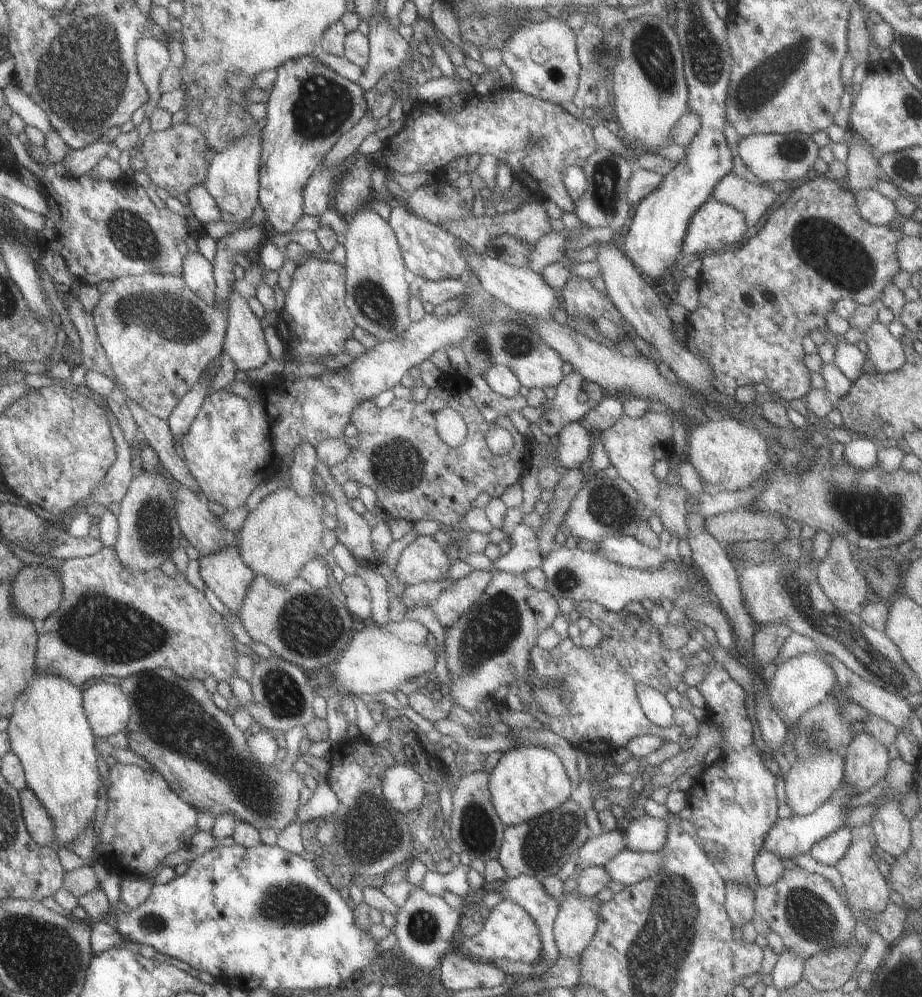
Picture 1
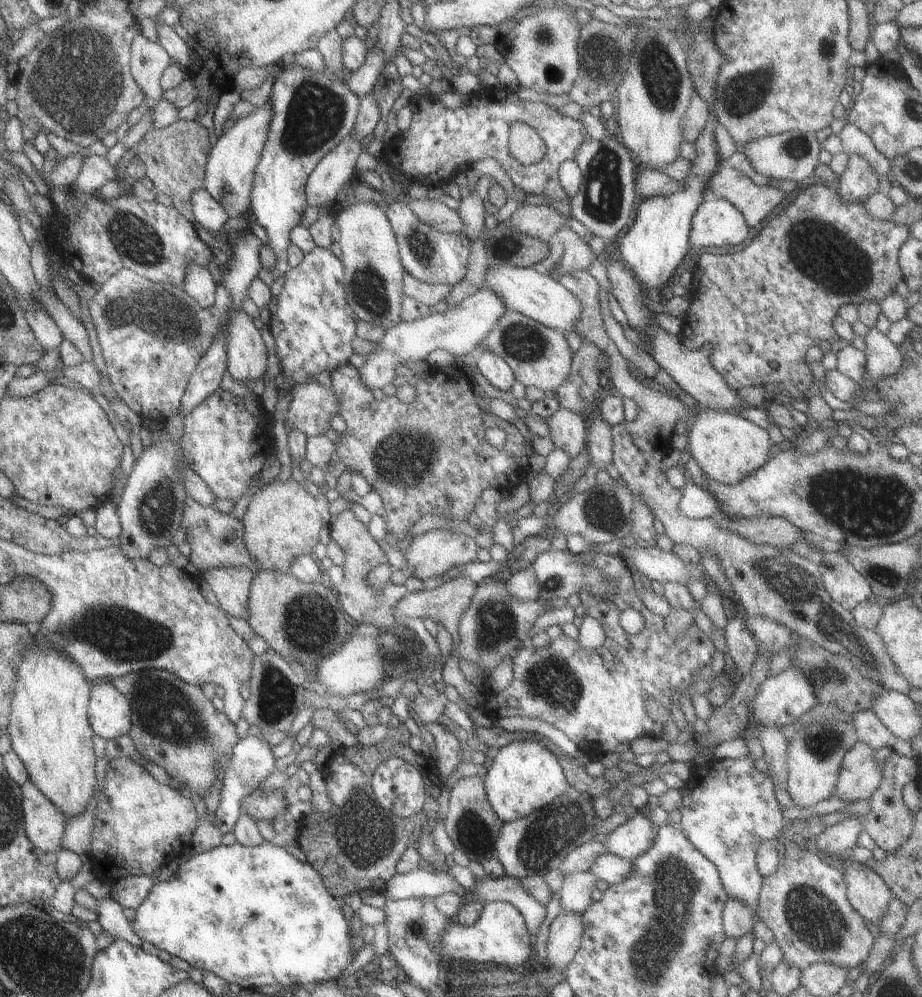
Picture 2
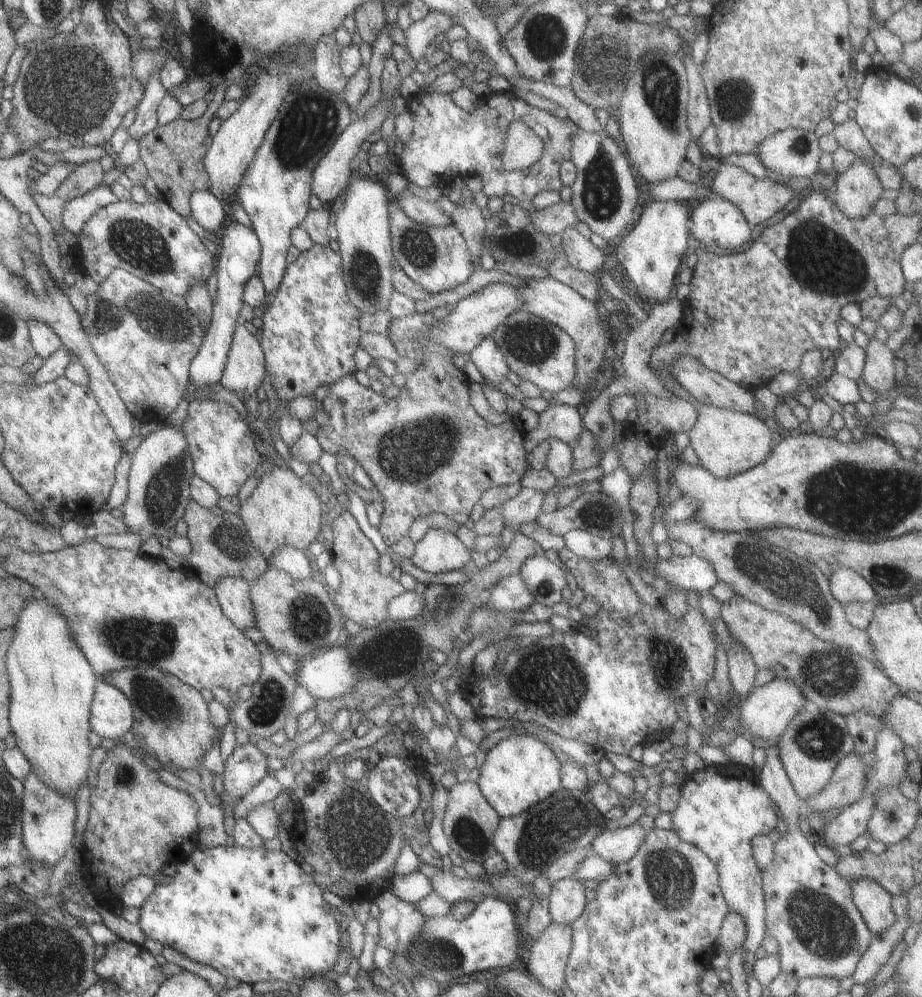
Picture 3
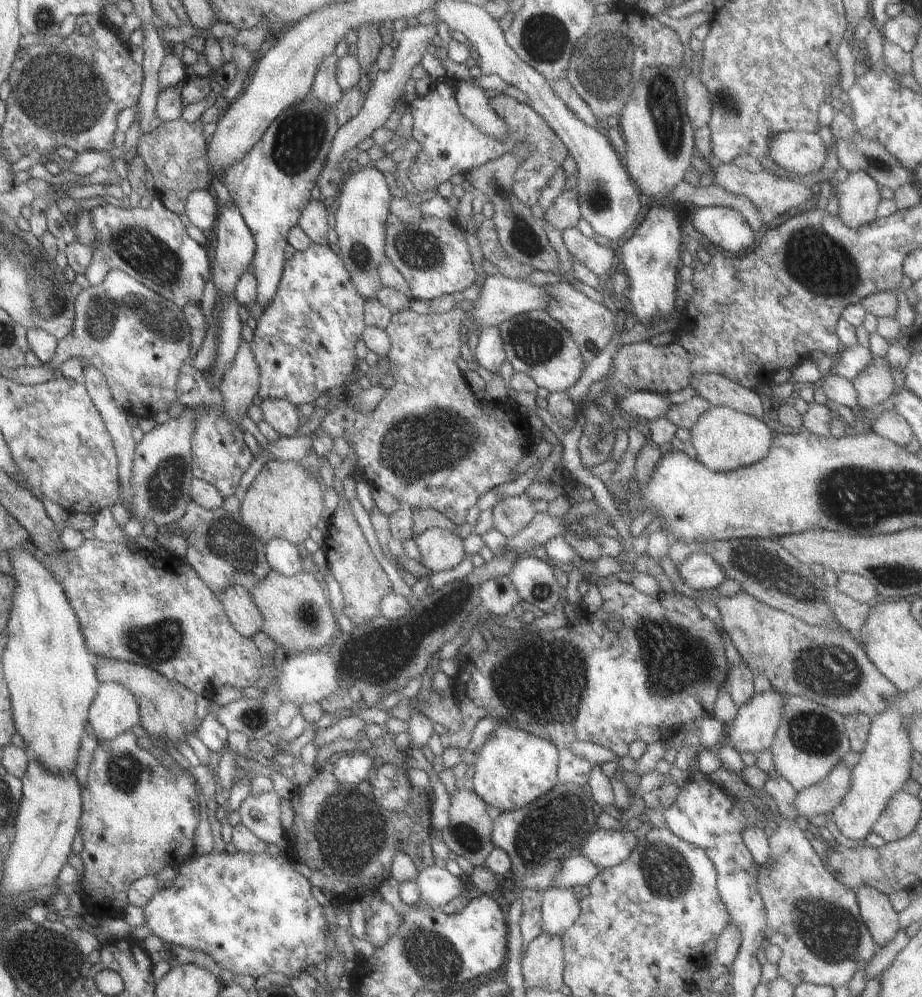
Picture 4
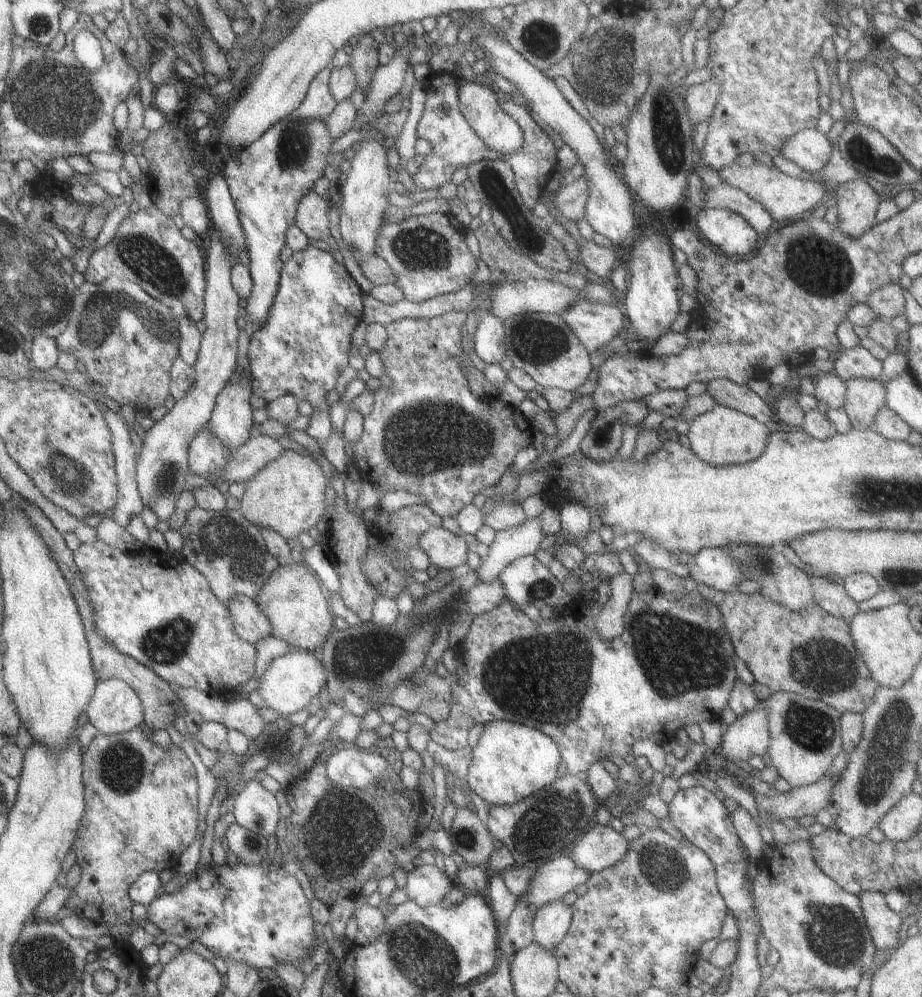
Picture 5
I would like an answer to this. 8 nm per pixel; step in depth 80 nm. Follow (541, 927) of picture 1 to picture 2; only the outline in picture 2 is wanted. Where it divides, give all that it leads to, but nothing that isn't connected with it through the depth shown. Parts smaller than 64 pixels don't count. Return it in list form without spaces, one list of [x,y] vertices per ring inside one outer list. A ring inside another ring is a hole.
[[[503,875],[499,878],[476,878],[471,888],[466,890],[466,898],[484,901],[505,901],[512,904],[523,917],[530,934],[537,934],[545,918],[545,905],[537,902],[529,894],[517,877]]]

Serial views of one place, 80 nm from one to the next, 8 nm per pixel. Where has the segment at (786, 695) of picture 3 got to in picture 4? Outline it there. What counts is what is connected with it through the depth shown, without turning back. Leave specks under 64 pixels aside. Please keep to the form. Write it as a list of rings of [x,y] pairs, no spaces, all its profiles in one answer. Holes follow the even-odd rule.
[[[775,689],[765,692],[753,693],[753,696],[744,705],[736,708],[736,714],[726,725],[725,744],[734,748],[739,754],[750,752],[754,754],[759,751],[767,751],[779,723],[782,721],[782,706],[784,694]]]

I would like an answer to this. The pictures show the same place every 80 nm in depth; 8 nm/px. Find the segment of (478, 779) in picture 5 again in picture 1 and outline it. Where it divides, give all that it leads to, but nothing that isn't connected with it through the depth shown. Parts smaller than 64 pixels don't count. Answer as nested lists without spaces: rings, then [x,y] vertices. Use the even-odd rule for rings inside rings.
[[[518,745],[506,750],[488,774],[490,801],[505,827],[557,808],[570,798],[573,787],[559,757],[545,747]]]

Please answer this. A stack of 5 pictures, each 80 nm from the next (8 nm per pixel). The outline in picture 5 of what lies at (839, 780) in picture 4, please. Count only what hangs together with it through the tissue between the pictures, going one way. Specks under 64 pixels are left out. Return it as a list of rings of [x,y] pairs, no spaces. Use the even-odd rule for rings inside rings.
[[[823,776],[812,784],[791,787],[788,792],[774,793],[765,796],[753,793],[755,811],[758,816],[757,830],[764,844],[772,843],[771,823],[779,822],[784,818],[797,819],[806,815],[816,815],[819,810],[825,809],[829,802],[831,786],[836,776]]]

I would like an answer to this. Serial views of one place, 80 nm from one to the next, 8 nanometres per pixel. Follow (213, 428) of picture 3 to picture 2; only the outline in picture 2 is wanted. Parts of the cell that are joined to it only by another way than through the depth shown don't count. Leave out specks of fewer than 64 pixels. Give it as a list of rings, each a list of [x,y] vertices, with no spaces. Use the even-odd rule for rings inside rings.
[[[220,388],[215,389],[206,396],[195,408],[182,420],[184,433],[181,437],[181,450],[187,456],[189,466],[199,476],[205,486],[211,491],[215,499],[227,499],[233,502],[245,492],[249,482],[263,466],[265,458],[275,454],[275,446],[270,434],[269,421],[264,416],[258,418],[251,415],[243,399],[231,395]]]

